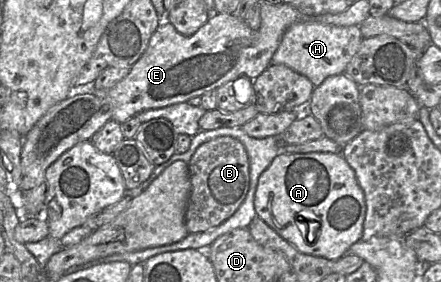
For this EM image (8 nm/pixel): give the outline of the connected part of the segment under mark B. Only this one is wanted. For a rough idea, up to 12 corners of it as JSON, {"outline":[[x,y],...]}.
{"outline":[[231,136],[189,161],[189,233],[216,228],[244,202],[250,162]]}

